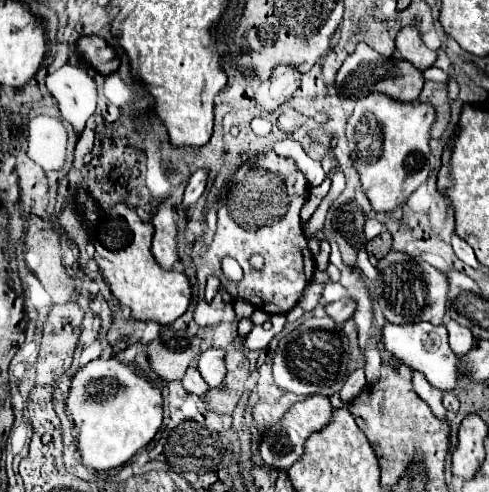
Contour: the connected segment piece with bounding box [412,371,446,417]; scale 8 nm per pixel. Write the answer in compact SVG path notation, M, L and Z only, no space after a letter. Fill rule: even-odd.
M414 373L414 379L412 379L412 383L414 383L414 389L416 389L416 393L428 403L428 405L432 405L432 411L434 413L440 413L440 417L446 417L446 413L444 413L444 405L442 405L442 391L440 389L436 389L436 387L432 387L428 381L426 381L426 377L422 375L422 373Z

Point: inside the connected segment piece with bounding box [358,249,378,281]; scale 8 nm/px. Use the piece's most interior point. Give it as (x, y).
(370, 272)

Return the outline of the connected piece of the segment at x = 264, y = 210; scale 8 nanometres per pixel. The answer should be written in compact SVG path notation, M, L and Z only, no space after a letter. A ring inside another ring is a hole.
M274 151L260 153L246 163L232 175L224 193L216 203L216 233L212 243L208 245L202 257L194 259L198 271L198 301L194 309L194 321L200 327L218 325L222 321L234 321L234 299L248 299L256 309L262 309L270 315L274 313L288 313L298 301L304 297L306 287L314 279L314 255L308 247L308 239L302 231L300 209L306 203L310 193L310 185L306 175L294 165L292 159L276 155ZM252 253L260 253L266 261L262 271L254 271L248 263ZM224 257L232 257L240 263L244 277L242 281L226 281L220 261ZM216 275L222 279L226 293L232 297L230 303L222 299L218 293L210 303L204 299L206 277Z

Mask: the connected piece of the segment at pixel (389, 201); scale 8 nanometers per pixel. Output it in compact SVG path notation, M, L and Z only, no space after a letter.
M370 93L356 101L356 109L348 119L346 137L352 145L352 159L358 169L366 197L374 211L392 211L400 207L426 179L430 173L430 127L436 121L436 111L430 103L420 101L398 101L384 93Z

